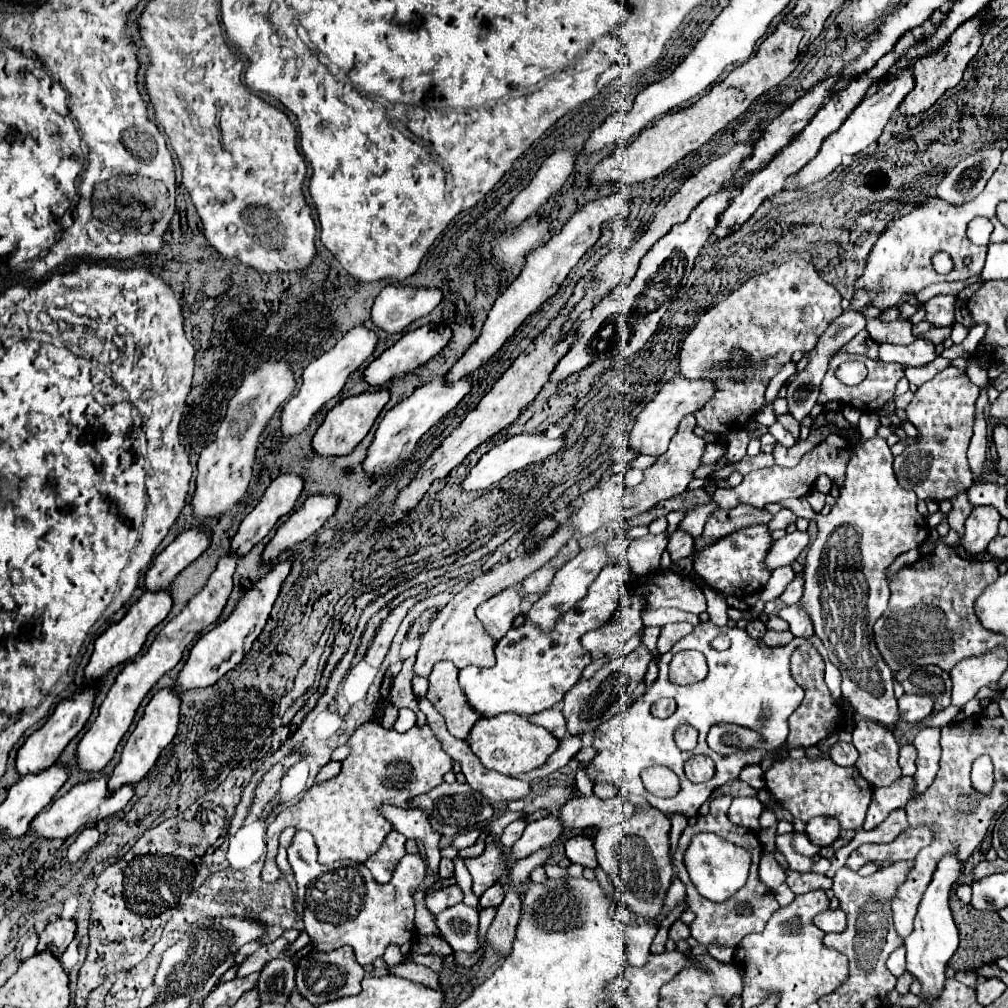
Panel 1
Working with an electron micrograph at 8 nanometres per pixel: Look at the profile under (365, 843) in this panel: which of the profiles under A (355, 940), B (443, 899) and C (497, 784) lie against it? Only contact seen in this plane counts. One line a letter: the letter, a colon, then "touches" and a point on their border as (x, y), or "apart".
A: touches (318, 851)
B: apart
C: touches (440, 742)

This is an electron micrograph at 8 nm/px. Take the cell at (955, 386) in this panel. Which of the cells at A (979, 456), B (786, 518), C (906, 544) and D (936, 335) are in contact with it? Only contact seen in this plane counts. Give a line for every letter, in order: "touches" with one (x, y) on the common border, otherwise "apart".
A: touches (972, 436)
B: apart
C: touches (900, 484)
D: apart

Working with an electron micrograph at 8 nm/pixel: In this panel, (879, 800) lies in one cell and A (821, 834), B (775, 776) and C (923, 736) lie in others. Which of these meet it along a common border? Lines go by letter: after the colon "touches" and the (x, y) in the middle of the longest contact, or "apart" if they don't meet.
A: apart
B: touches (868, 806)
C: touches (913, 786)

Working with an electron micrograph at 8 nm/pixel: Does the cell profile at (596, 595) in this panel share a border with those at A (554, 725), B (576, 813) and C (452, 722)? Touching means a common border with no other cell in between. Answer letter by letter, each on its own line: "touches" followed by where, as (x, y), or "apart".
A: touches (542, 710)
B: apart
C: touches (466, 696)

